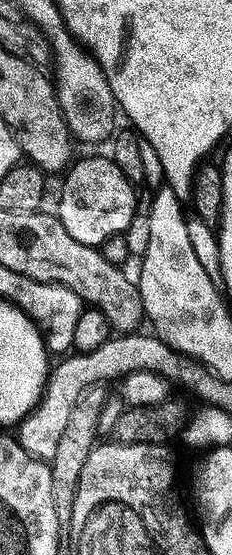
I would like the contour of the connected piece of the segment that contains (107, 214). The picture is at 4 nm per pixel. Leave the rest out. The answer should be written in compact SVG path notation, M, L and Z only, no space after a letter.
M110 156L76 160L62 181L63 194L59 197L57 216L65 231L69 231L77 243L85 243L85 247L97 249L106 246L106 241L127 234L137 215L140 194L135 191L136 182L130 181L125 171L121 171Z

